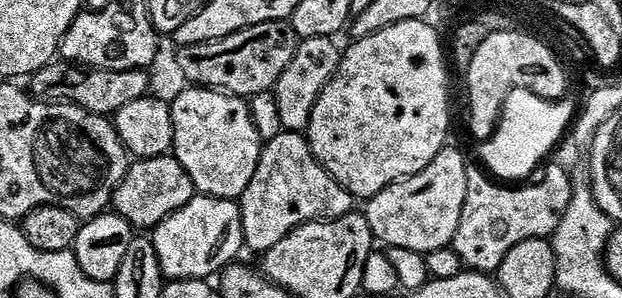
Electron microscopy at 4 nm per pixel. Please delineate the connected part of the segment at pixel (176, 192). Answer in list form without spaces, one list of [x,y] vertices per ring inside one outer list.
[[[176,156],[146,157],[129,164],[122,183],[112,196],[112,205],[122,219],[131,223],[133,230],[152,231],[170,215],[186,207],[186,203],[190,203],[195,196],[196,184],[190,179],[190,175],[186,175],[186,167],[182,167]]]

